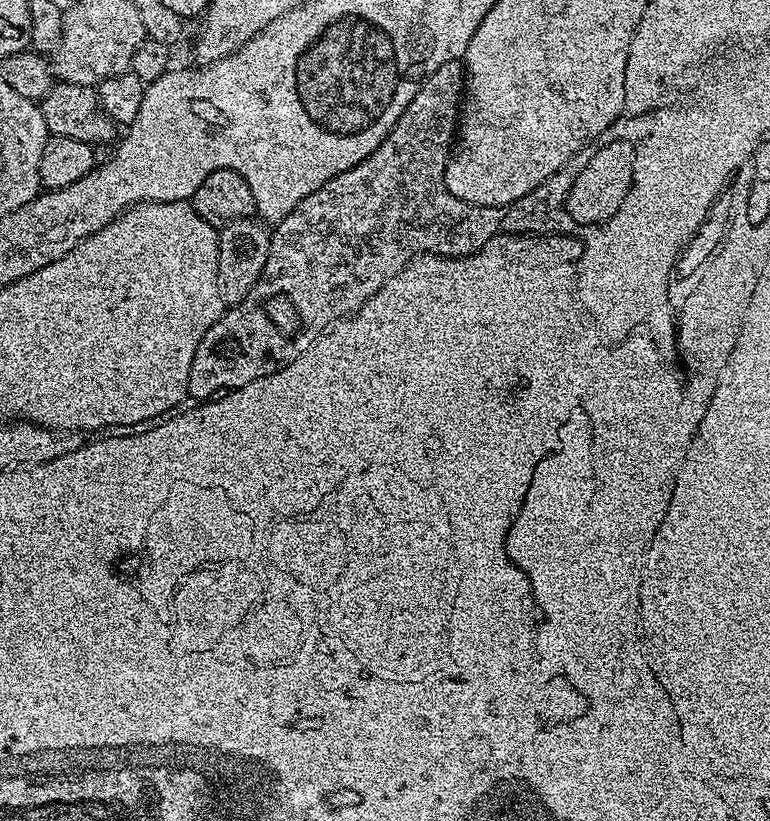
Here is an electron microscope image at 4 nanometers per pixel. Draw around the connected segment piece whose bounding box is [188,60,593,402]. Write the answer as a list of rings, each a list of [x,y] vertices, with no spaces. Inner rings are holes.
[[[459,60],[442,62],[434,74],[430,74],[420,84],[418,94],[410,98],[404,107],[403,114],[398,122],[386,134],[384,141],[362,162],[358,162],[350,170],[330,178],[319,188],[314,190],[286,218],[275,225],[271,233],[272,241],[266,258],[266,266],[254,282],[256,296],[248,296],[245,300],[235,301],[225,307],[224,312],[206,330],[202,342],[198,342],[198,350],[194,350],[194,362],[190,366],[188,379],[188,396],[196,402],[213,399],[233,388],[246,386],[246,382],[254,382],[266,374],[274,374],[282,366],[298,358],[316,340],[319,332],[325,331],[335,320],[351,317],[365,302],[377,292],[381,286],[406,262],[417,259],[426,252],[437,252],[452,256],[452,248],[448,242],[458,244],[454,246],[454,256],[470,254],[471,248],[478,241],[485,241],[492,237],[503,237],[514,222],[512,214],[529,214],[535,216],[548,209],[557,209],[565,205],[568,192],[575,184],[575,178],[583,170],[584,164],[590,161],[593,154],[591,147],[578,150],[568,161],[546,182],[542,182],[530,194],[518,198],[512,204],[502,208],[480,208],[472,204],[472,216],[478,211],[478,224],[474,225],[474,234],[458,234],[458,236],[436,236],[436,234],[408,234],[408,232],[448,232],[448,196],[444,181],[444,165],[450,159],[450,149],[454,144],[454,137],[458,132],[458,117],[462,112],[462,97],[466,91],[466,68]],[[272,300],[283,301],[288,304],[292,313],[296,313],[305,323],[304,332],[272,332]]]

